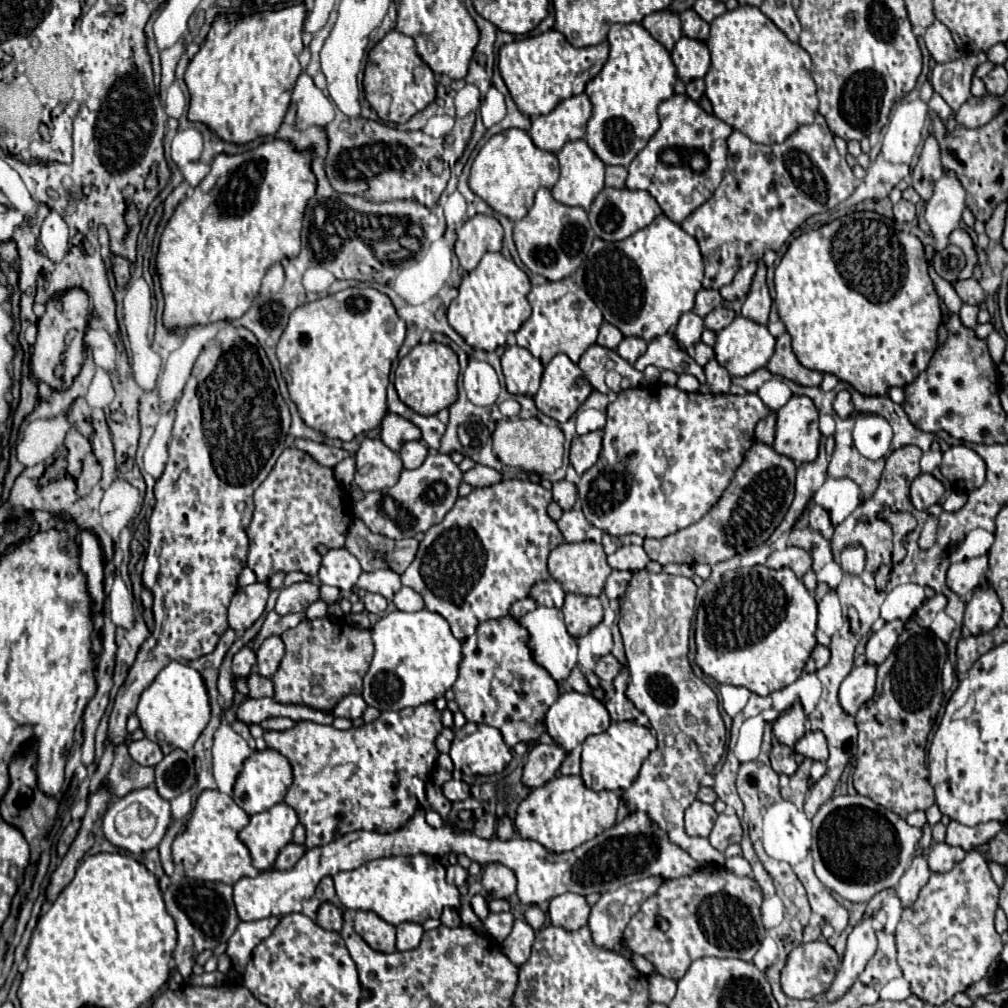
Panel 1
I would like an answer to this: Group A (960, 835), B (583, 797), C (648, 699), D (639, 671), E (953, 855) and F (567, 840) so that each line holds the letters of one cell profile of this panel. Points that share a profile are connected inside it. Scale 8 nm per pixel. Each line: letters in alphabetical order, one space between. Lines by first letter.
A
B F
C D
E

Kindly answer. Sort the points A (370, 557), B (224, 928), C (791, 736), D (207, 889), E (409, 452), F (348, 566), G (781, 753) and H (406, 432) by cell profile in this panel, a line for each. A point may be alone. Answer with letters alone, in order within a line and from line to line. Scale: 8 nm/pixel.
A
B D
C
E
F
G
H

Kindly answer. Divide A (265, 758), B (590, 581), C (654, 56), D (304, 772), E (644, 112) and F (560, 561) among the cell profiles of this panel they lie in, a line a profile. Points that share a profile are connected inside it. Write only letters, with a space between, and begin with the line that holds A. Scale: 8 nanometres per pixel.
A
B F
C E
D

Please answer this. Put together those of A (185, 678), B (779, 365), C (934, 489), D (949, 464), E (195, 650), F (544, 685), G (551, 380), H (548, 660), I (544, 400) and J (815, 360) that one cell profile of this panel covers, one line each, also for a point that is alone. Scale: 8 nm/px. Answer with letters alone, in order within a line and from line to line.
A
B
C
D
E
F
G I
H
J

